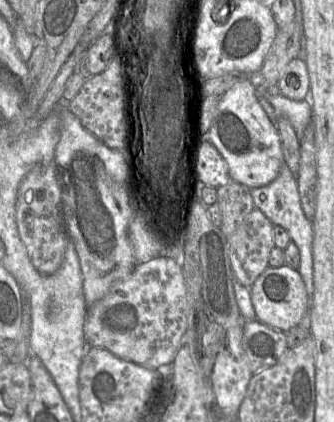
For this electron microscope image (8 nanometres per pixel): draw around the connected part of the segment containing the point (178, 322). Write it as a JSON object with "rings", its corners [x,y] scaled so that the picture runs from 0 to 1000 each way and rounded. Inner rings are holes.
{"rings":[[[467,609],[413,626],[374,661],[344,671],[299,711],[263,727],[251,794],[263,822],[305,822],[356,848],[446,874],[503,874],[563,773],[563,692],[539,623],[515,609]]]}

